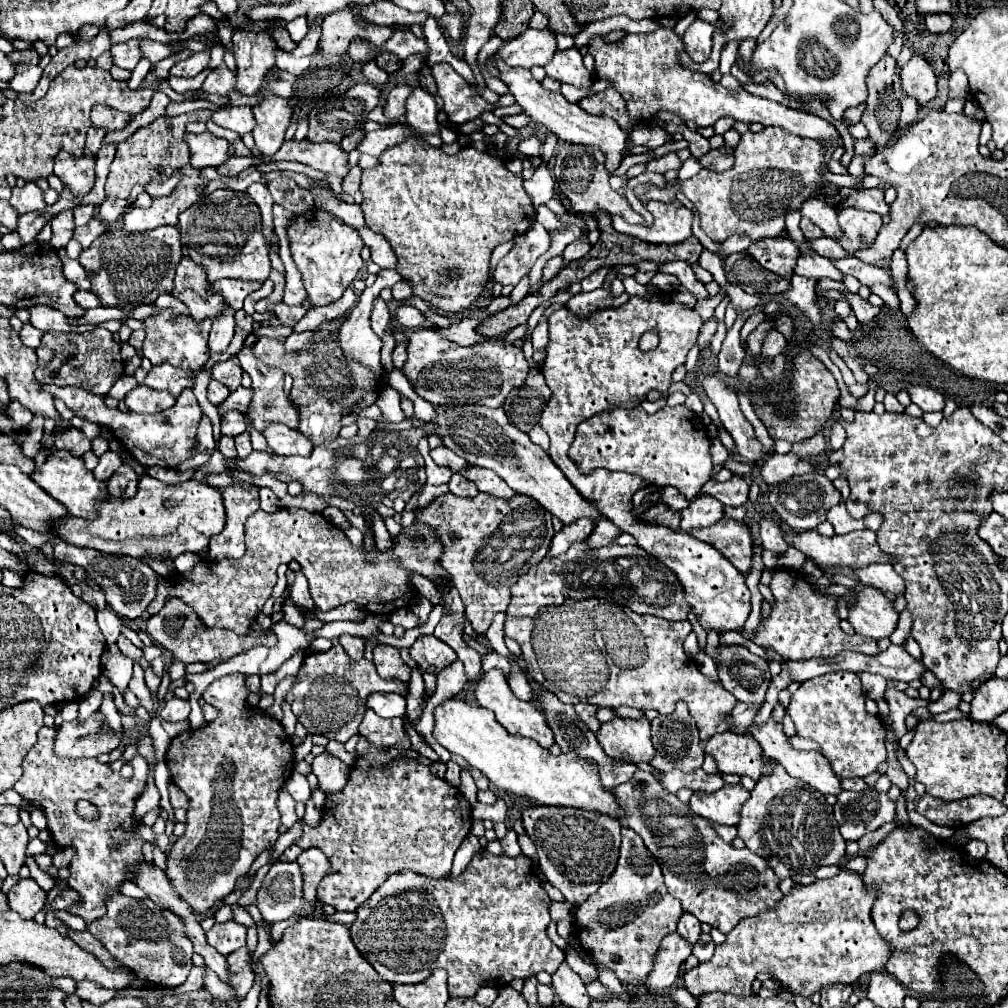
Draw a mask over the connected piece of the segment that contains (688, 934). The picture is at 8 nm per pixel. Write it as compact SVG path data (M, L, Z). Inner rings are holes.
M684 912L682 918L680 918L680 922L678 922L678 934L680 934L684 940L688 940L688 944L694 946L694 944L698 942L700 934L702 934L702 930L700 930L700 922L698 922L692 914Z

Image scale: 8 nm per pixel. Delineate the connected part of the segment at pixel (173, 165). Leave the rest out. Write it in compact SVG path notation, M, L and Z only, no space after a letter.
M196 110L190 114L180 114L174 118L160 116L152 124L136 130L128 140L118 144L116 158L112 162L108 180L106 180L106 196L122 198L126 200L130 196L132 186L136 184L148 184L152 180L166 180L170 178L178 168L188 164L190 152L184 142L184 132L188 122L208 122L210 120L210 110Z

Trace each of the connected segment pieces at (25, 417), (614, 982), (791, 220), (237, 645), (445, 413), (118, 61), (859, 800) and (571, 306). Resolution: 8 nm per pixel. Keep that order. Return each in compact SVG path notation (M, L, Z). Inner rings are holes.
M14 402L14 404L10 404L8 408L6 408L6 414L10 414L10 418L12 418L12 428L16 430L16 432L26 432L28 430L28 424L32 422L32 414L20 404L20 402Z
M596 966L596 970L598 970L598 980L602 980L602 984L604 984L610 992L624 994L624 986L622 986L622 982L614 976L612 970L608 970L608 968L598 968L598 966Z
M790 212L790 214L786 216L786 230L788 230L788 234L796 240L796 244L800 246L800 250L808 250L808 246L804 246L804 244L802 244L804 234L800 232L798 224L800 224L800 212Z
M174 598L168 600L168 604L164 606L164 612L158 612L156 616L148 618L146 622L146 632L148 636L166 652L172 654L174 660L180 660L184 664L190 662L210 662L214 658L224 658L228 660L230 656L236 656L240 652L246 652L254 646L274 646L276 644L276 636L272 630L268 632L250 632L246 636L236 636L234 632L228 630L216 630L216 628L208 628L200 622L200 618L196 616L196 612L192 612L192 608L188 604L184 604L182 600Z
M478 404L444 406L436 408L436 418L432 420L432 424L436 424L438 438L446 448L462 456L468 464L496 472L502 480L506 480L512 486L512 490L534 498L540 506L544 506L564 524L570 524L584 516L594 520L602 518L596 510L596 504L584 500L578 494L578 490L566 480L562 470L552 462L552 458L540 446L532 444L528 434L520 432L516 426L510 424L502 408L488 408Z
M128 40L124 44L116 44L116 46L112 46L110 52L112 52L114 64L120 68L126 68L126 70L134 70L138 60L142 58L140 40Z
M874 788L864 792L842 790L834 804L834 816L844 840L858 840L866 832L892 822L896 818L896 804L886 792L876 792Z
M598 288L598 290L592 290L592 292L580 292L576 296L572 296L568 300L568 310L572 310L574 314L580 314L580 316L586 316L586 314L592 314L596 310L602 310L602 308L618 308L622 304L626 304L630 300L630 296L624 292L622 296L614 298L610 296L610 290L608 288Z

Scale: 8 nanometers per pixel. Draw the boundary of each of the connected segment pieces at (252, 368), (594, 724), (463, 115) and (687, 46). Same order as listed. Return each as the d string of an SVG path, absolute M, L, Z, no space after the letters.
M242 348L238 354L238 362L240 366L244 368L244 372L252 378L252 404L246 412L248 420L250 420L250 426L256 428L258 432L264 432L264 428L272 422L278 422L278 424L286 424L288 428L298 428L298 412L296 412L296 407L290 398L284 394L284 372L280 368L270 368L266 366L264 362L260 362L252 348Z
M578 702L576 706L576 714L580 716L580 720L586 724L586 728L588 730L592 730L592 732L598 732L598 728L600 728L600 722L596 720L596 706L592 706L592 704L586 704L586 702Z
M448 63L434 64L432 76L438 86L438 94L444 100L444 112L454 124L464 124L478 118L484 110L496 110L500 106L512 106L514 98L510 94L500 96L496 104L486 102L480 94L476 94L466 80Z
M694 20L688 30L684 32L684 52L696 62L702 64L710 58L712 52L712 40L714 40L714 32L716 30L728 30L730 24L724 24L722 20L718 20L716 24L708 24L704 20Z

